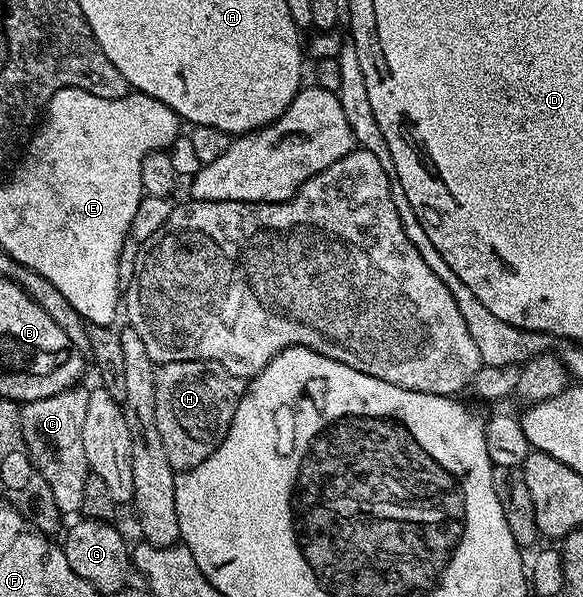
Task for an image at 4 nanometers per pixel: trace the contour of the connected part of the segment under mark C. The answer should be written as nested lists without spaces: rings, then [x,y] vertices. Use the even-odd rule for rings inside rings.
[[[78,385],[39,401],[20,404],[21,432],[25,447],[34,465],[43,473],[43,481],[51,485],[51,497],[63,513],[80,512],[83,505],[83,485],[91,474],[83,453],[83,420],[87,414],[89,391]]]

